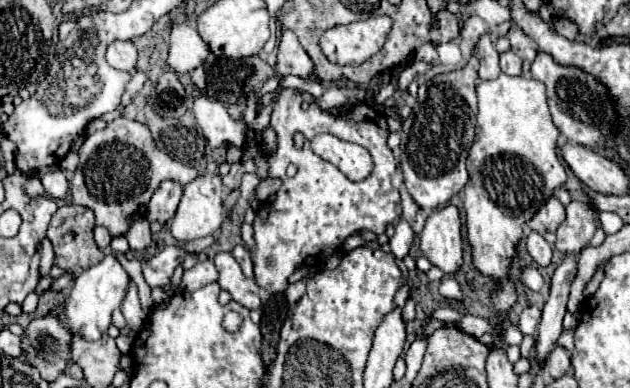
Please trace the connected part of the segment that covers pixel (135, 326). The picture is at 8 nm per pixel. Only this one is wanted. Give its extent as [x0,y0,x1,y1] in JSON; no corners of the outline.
[121,280,145,332]

